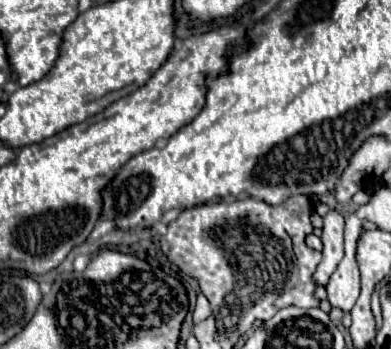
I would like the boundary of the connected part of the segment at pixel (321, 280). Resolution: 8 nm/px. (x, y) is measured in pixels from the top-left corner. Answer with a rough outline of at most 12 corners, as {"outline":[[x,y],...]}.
{"outline":[[337,210],[323,218],[323,258],[313,274],[325,286],[343,258],[345,218]]}

